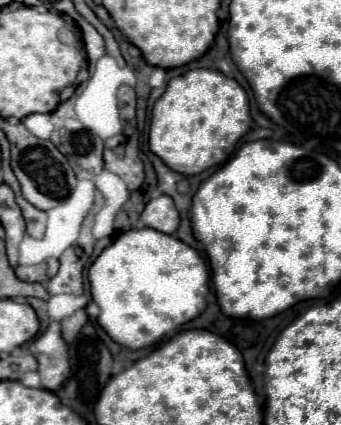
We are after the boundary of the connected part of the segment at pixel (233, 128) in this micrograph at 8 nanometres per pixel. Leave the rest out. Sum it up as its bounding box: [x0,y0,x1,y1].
[149,69,251,175]

